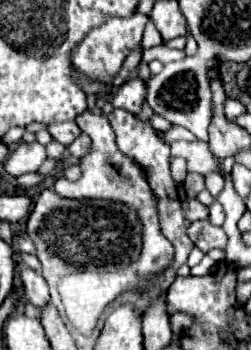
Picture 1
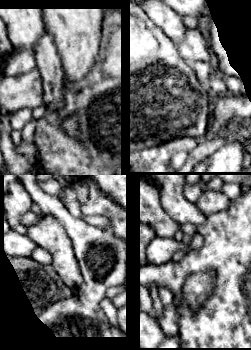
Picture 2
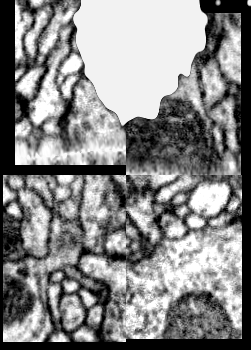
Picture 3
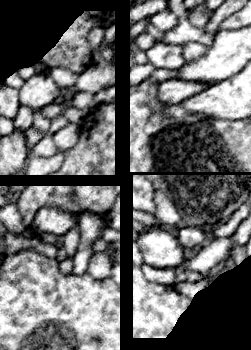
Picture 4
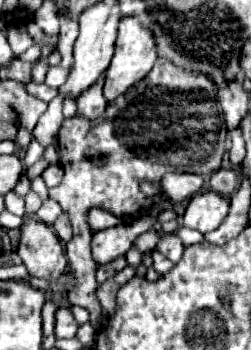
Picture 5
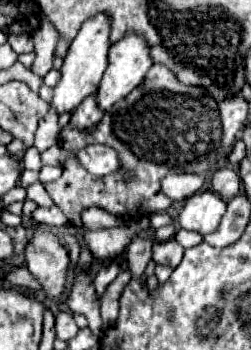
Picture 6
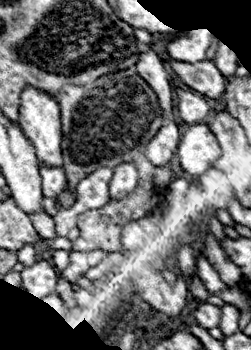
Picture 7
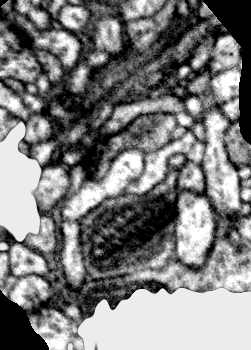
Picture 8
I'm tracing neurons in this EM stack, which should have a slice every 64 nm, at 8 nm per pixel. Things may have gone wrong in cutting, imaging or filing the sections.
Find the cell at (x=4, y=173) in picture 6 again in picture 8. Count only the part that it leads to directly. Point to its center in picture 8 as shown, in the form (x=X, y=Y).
(x=228, y=84)

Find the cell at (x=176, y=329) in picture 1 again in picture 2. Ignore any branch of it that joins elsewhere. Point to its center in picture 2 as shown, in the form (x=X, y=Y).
(x=18, y=65)

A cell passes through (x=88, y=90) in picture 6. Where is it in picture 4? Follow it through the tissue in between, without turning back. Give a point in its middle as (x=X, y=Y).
(x=232, y=51)

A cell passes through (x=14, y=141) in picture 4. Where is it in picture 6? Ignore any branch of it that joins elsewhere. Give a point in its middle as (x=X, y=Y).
(x=48, y=260)

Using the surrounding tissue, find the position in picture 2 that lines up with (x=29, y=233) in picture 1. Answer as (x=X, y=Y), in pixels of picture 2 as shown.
(x=205, y=88)

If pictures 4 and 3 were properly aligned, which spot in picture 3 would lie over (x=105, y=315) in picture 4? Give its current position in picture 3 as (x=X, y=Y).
(x=211, y=259)

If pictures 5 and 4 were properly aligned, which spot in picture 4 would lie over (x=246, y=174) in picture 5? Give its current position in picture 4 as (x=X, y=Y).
(x=212, y=253)

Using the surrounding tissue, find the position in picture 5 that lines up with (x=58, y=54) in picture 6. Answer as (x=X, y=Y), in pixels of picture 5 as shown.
(x=58, y=54)

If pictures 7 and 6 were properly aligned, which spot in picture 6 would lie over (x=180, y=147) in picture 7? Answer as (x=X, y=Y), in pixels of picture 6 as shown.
(x=189, y=199)

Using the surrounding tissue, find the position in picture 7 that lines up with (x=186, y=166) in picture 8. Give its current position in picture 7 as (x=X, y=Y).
(x=62, y=200)

